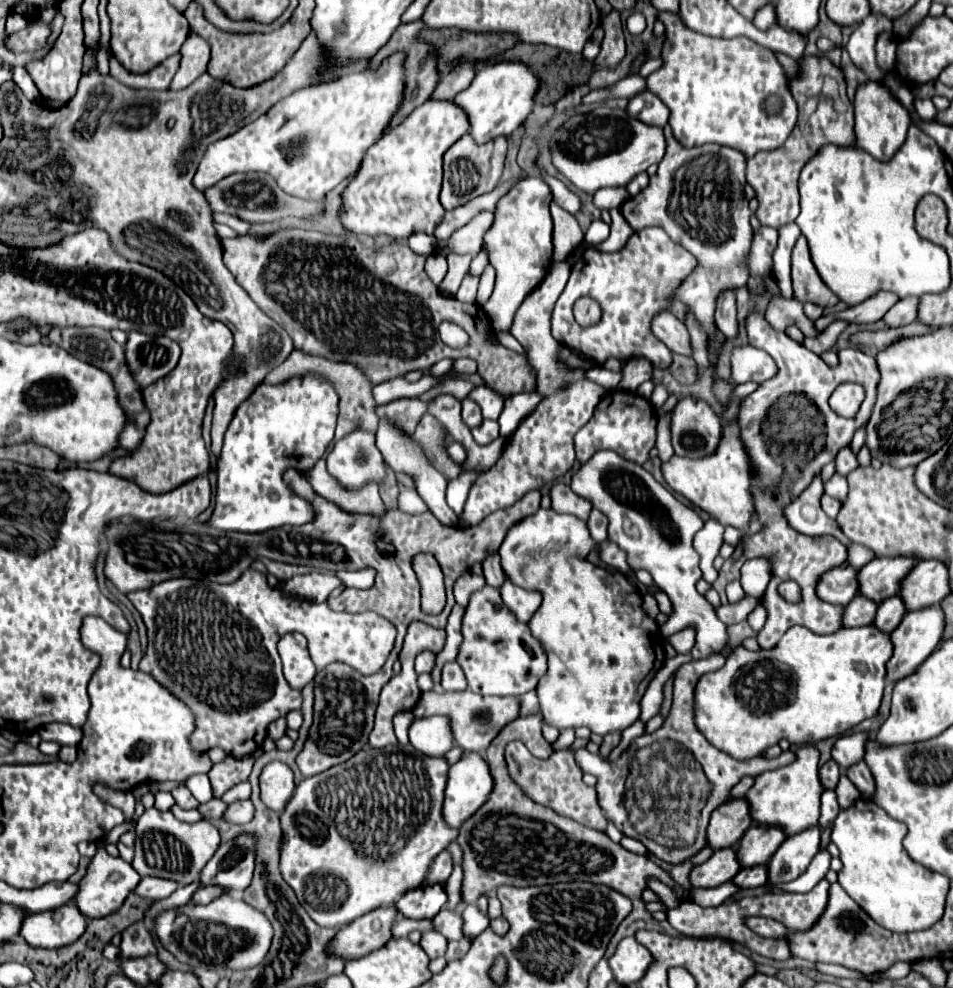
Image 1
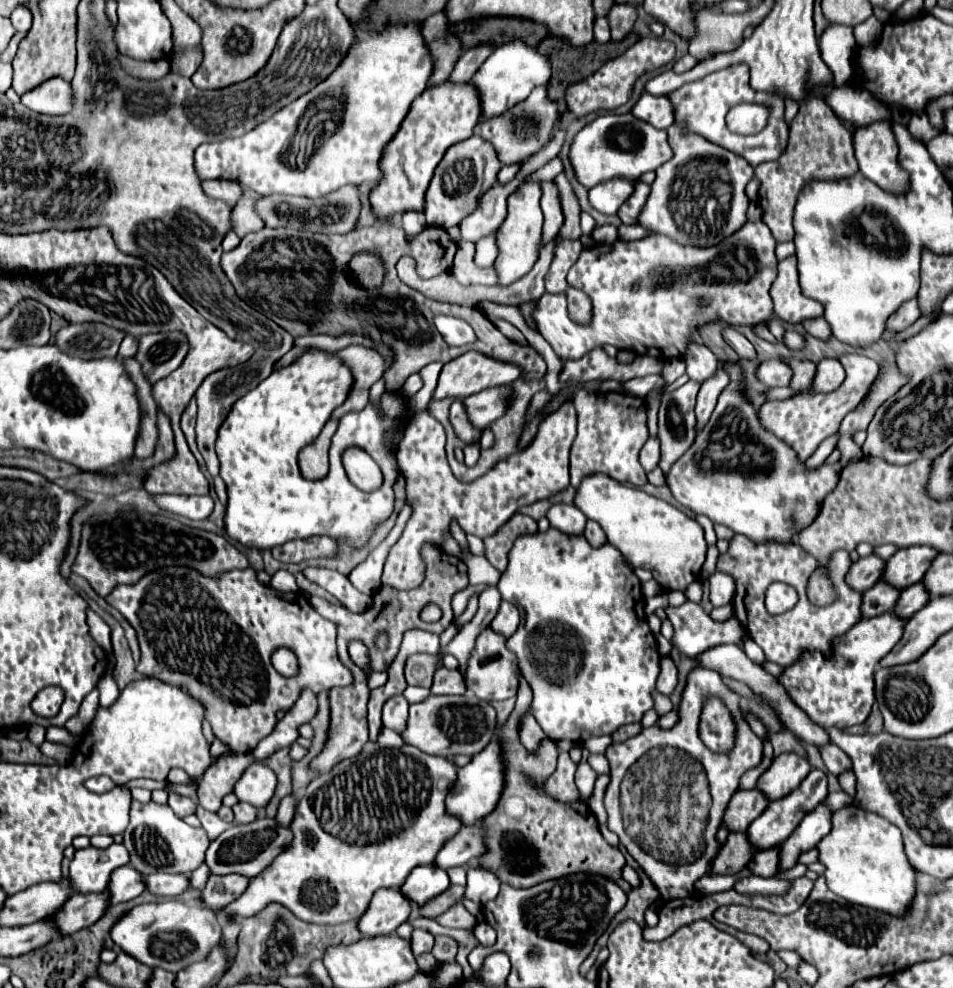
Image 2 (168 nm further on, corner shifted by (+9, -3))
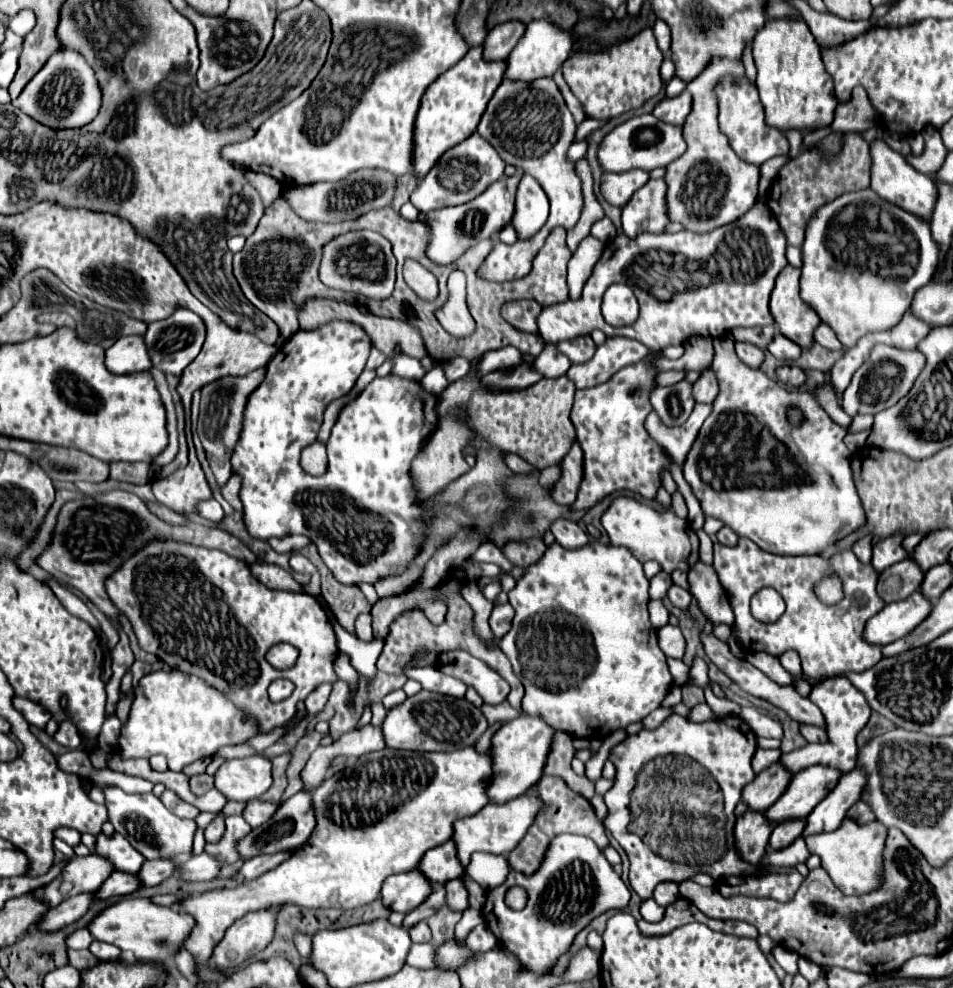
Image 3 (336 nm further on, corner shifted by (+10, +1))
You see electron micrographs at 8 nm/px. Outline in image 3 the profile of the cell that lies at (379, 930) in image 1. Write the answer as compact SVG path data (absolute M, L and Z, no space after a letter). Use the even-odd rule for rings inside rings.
M420 871L392 875L382 885L382 903L392 913L410 913L416 909L432 891L432 885L420 877Z

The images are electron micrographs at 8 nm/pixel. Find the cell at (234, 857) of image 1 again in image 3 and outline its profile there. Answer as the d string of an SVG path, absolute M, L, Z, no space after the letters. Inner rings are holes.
M300 791L300 793L292 795L288 801L284 801L278 807L278 811L264 825L254 827L246 837L242 837L236 843L236 851L240 853L240 859L252 859L256 855L274 855L280 851L290 853L308 841L314 825L316 825L316 819L314 819L314 813L310 807L310 793Z

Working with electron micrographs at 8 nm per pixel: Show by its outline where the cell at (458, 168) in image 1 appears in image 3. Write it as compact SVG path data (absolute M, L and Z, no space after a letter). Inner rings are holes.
M472 133L466 141L448 149L436 161L430 173L414 189L410 201L416 209L420 209L420 213L430 213L450 205L464 205L476 199L480 193L484 193L490 183L502 177L502 173L504 173L504 161L500 159L500 155L484 137L480 137L478 133Z

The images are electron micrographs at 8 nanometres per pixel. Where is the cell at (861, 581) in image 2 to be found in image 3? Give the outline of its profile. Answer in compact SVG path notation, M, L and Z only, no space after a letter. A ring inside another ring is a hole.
M892 535L892 537L874 545L872 567L876 573L882 573L886 567L900 563L900 561L904 561L904 557L908 557L908 553L902 549L900 541L902 541L902 535Z

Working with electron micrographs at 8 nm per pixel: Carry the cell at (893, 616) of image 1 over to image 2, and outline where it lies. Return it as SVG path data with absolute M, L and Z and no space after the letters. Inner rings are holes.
M919 581L919 583L903 589L903 593L895 605L895 611L897 611L897 615L903 615L909 619L913 613L917 613L927 603L929 603L929 591L925 589L925 583Z

